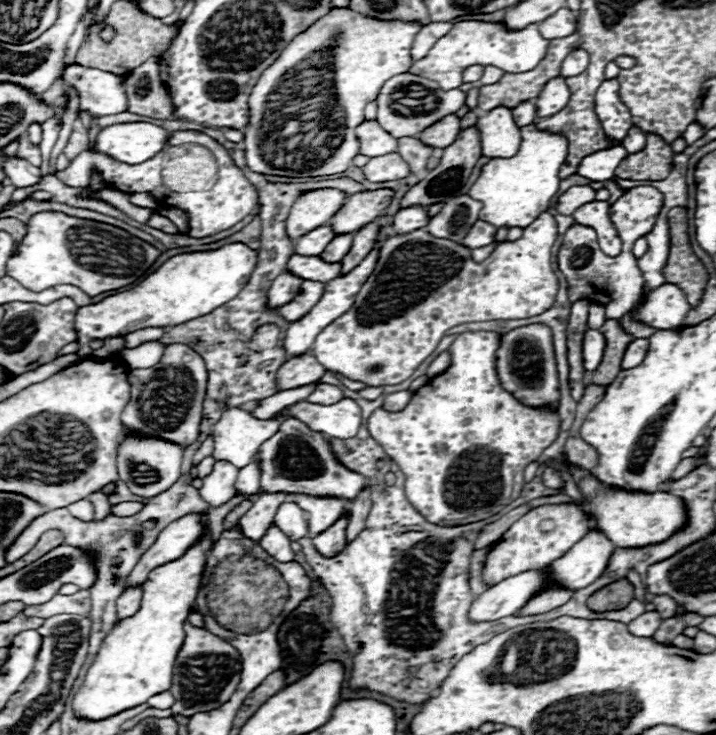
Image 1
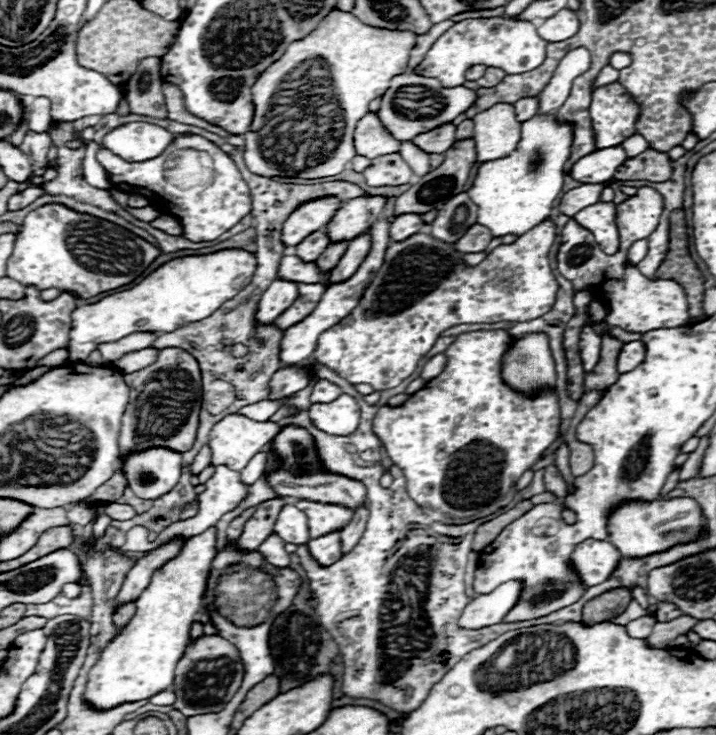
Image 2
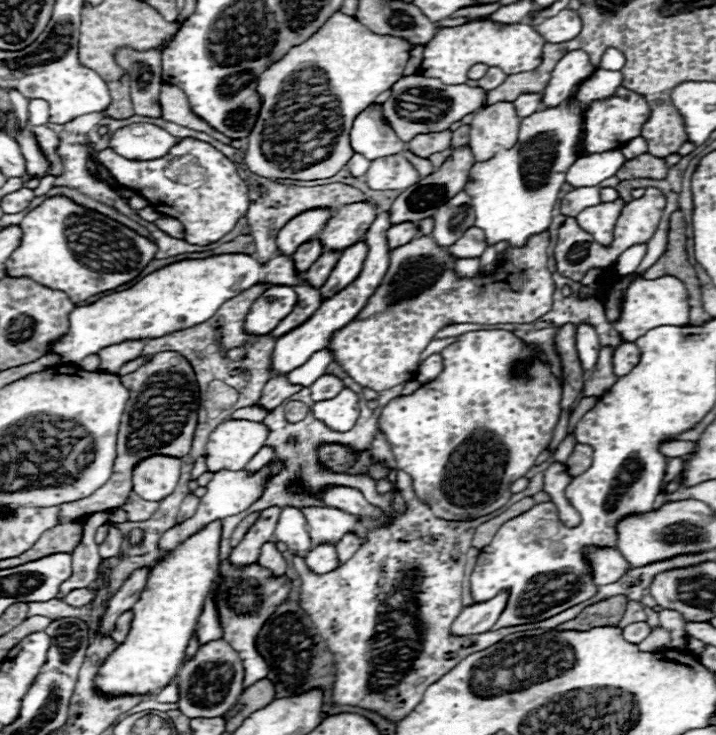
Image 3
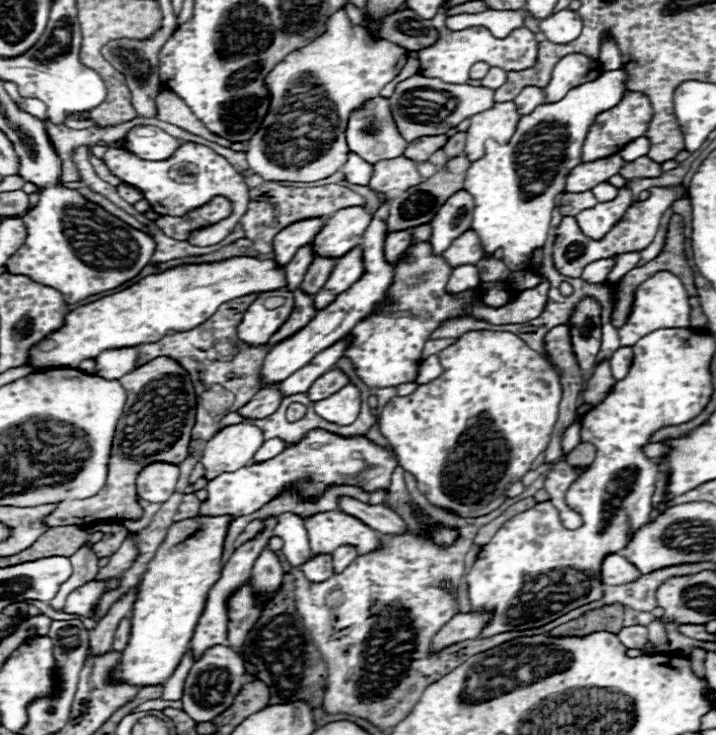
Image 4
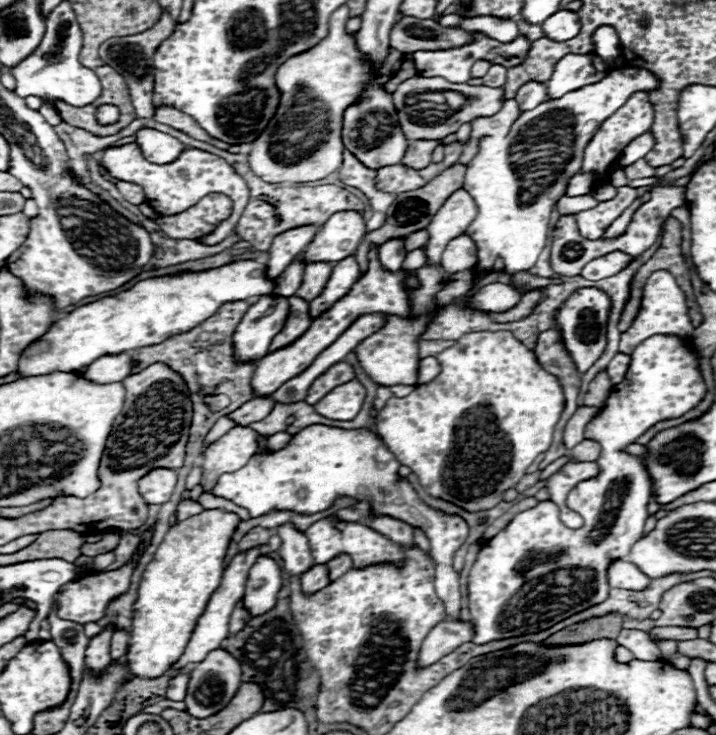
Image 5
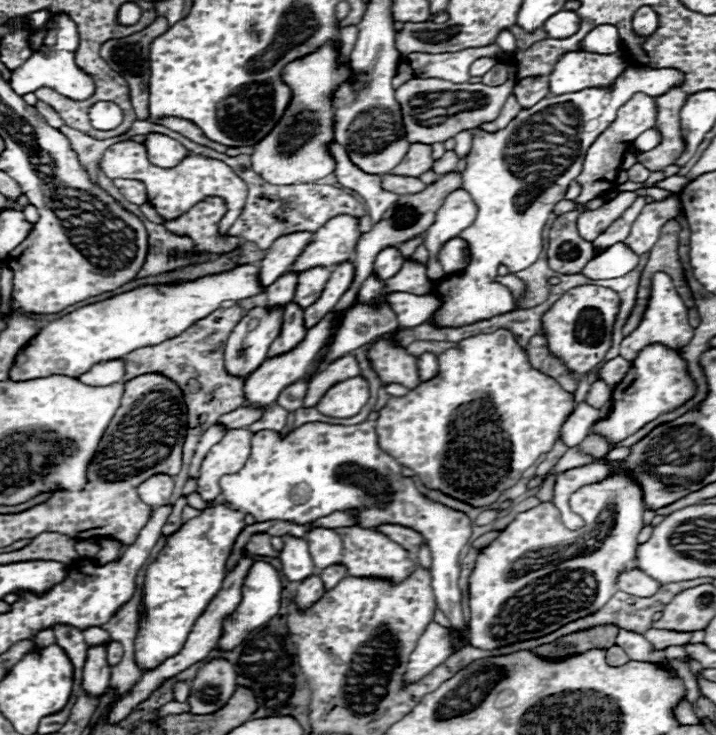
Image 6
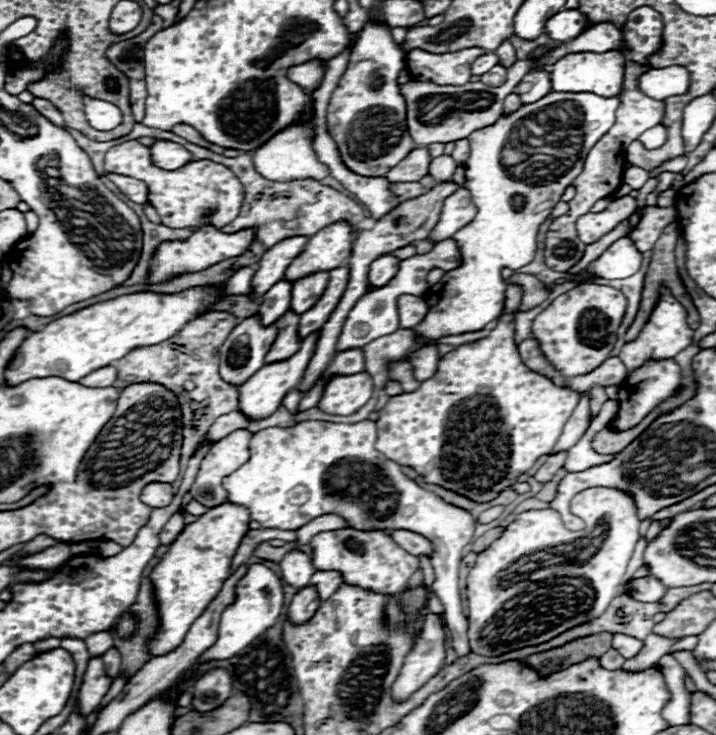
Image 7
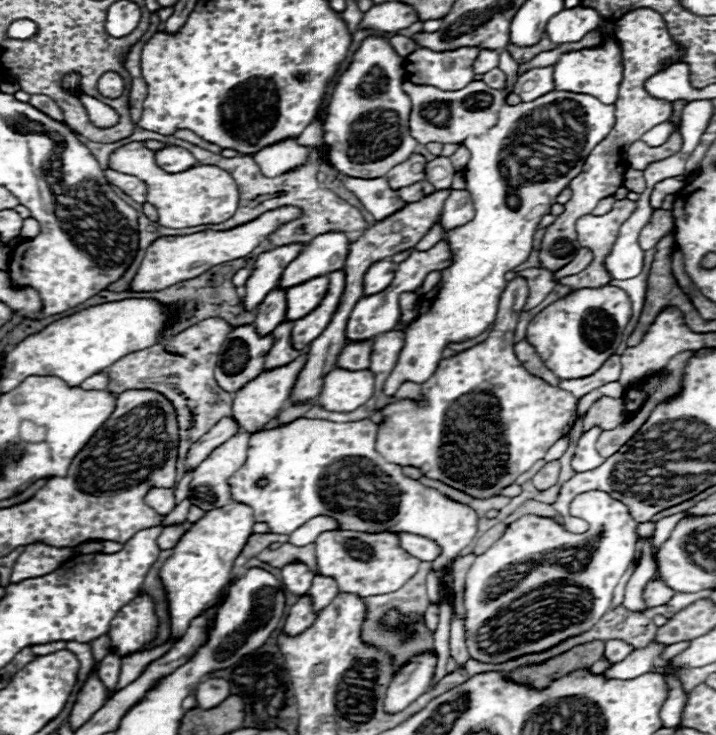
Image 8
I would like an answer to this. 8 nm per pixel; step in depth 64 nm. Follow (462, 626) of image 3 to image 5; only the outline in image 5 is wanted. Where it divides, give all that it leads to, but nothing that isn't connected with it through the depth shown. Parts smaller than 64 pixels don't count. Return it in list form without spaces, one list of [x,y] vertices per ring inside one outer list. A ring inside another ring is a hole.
[[[446,620],[430,630],[422,642],[422,652],[418,656],[420,666],[430,666],[474,636],[474,624],[466,620]]]

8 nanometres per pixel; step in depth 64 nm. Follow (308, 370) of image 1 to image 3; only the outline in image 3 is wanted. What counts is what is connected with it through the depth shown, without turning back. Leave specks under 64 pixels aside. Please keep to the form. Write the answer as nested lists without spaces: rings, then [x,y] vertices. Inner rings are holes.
[[[274,374],[268,380],[268,384],[264,386],[264,392],[262,392],[262,398],[258,400],[258,404],[272,410],[272,408],[280,406],[286,398],[290,398],[292,394],[296,394],[300,390],[302,390],[302,386],[288,382],[288,374]]]

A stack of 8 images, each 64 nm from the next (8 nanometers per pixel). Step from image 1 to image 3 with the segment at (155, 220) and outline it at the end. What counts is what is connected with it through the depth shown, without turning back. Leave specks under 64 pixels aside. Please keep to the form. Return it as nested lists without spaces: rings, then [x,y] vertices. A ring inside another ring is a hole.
[[[162,216],[154,222],[162,232],[166,232],[168,236],[172,238],[184,238],[184,228],[182,228],[182,222],[180,220],[174,220],[170,216]]]

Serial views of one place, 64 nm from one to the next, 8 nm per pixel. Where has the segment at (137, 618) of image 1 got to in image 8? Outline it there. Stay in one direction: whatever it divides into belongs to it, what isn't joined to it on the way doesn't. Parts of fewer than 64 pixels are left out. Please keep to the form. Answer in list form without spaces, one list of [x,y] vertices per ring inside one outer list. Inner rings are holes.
[[[230,502],[214,512],[206,512],[194,522],[178,544],[172,548],[172,556],[160,568],[160,580],[168,596],[170,614],[170,638],[180,640],[190,622],[216,598],[224,584],[232,578],[232,564],[252,534],[254,516],[250,506]]]

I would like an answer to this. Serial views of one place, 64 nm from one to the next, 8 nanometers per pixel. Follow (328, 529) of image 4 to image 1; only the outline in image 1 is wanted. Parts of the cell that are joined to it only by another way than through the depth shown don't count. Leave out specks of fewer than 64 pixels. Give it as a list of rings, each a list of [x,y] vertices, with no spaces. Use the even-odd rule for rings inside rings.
[[[290,494],[290,500],[296,502],[308,514],[308,530],[312,536],[330,528],[346,510],[348,502],[336,496],[306,496]]]

